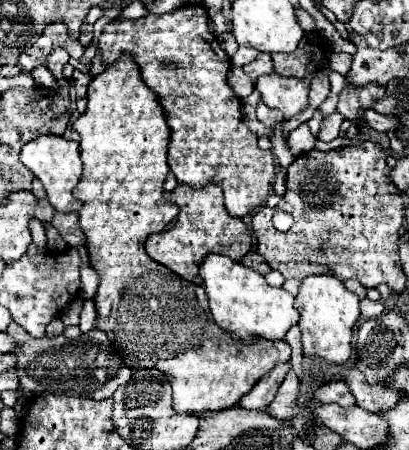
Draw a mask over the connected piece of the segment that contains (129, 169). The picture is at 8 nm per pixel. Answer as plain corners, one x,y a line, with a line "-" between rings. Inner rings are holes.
122,52
122,56
114,62
114,64
108,64
106,70
98,76
92,78
90,86
88,86
88,108
86,112
74,122
74,130
80,134
80,156
82,156
82,162
84,162
84,172
82,172
82,180
78,182
78,186
74,188
74,196
78,200
84,202
82,206
82,212
78,212
80,216
80,228
86,232
86,246
88,246
88,254
90,254
90,264
92,268
98,272
100,276
100,286
98,286
98,292
96,292
96,308
98,308
98,324
96,328
98,330
104,330
108,334
108,338
114,342
114,340
130,340
130,344
154,344
154,340
158,340
158,336
166,336
166,348
178,348
178,352
174,352
174,360
182,360
182,364
158,364
156,368
162,370
164,374
168,374
172,378
172,392
174,392
174,410
176,412
196,412
196,414
202,414
202,412
214,412
214,410
224,410
224,408
232,408
238,404
238,400
248,394
254,384
266,374
270,372
276,364
280,362
288,362
290,360
290,344
284,342
284,340
262,340
262,338
252,338
252,342
238,342
234,340
228,332
222,332
222,328
214,326
210,320
210,310
208,310
208,304
206,304
206,292
202,286
196,286
188,280
182,280
178,278
174,272
170,272
168,268
164,268
162,264
154,262
146,250
144,250
144,242
150,234
154,232
162,232
166,228
168,222
172,222
176,216
178,216
178,206
176,204
170,204
168,200
164,200
162,192
164,192
164,180
166,180
166,174
170,172
168,168
168,144
170,144
170,128
168,128
168,122
166,122
166,112
156,96
156,92
152,92
152,88
148,88
144,84
144,80
140,80
140,72
138,72
138,66
134,64
134,58
130,56
130,52

